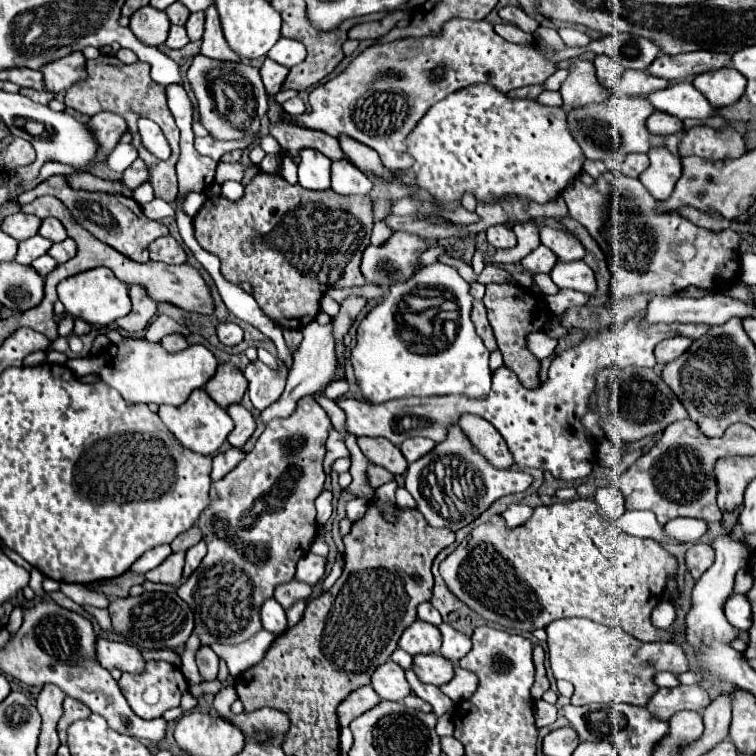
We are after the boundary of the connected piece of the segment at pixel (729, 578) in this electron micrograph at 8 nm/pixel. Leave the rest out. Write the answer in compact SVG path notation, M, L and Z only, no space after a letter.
M730 534L718 536L710 546L716 552L716 562L702 574L702 578L694 586L692 608L686 614L686 626L730 626L730 622L724 616L722 606L724 606L724 600L734 592L734 576L736 576L736 572L746 566L748 548L742 542L730 538Z

